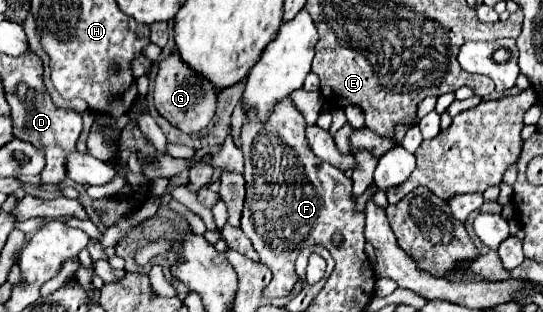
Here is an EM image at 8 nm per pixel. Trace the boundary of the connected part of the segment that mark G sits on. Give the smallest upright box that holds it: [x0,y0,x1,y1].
[154,53,218,133]

